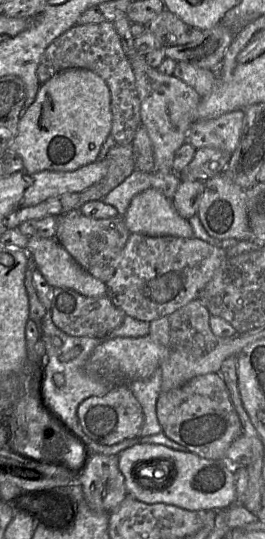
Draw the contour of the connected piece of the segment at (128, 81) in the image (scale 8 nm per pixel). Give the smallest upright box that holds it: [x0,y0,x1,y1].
[37,22,142,145]

